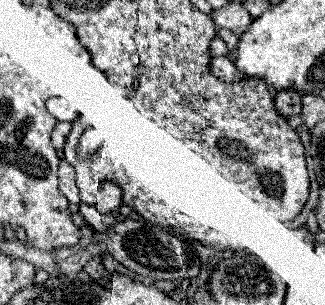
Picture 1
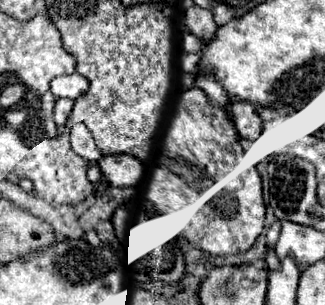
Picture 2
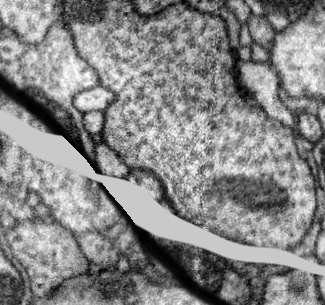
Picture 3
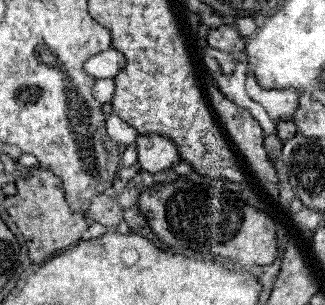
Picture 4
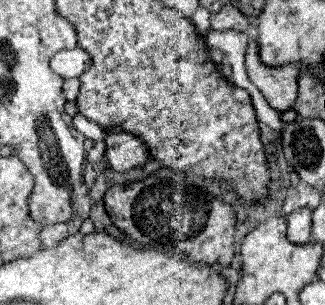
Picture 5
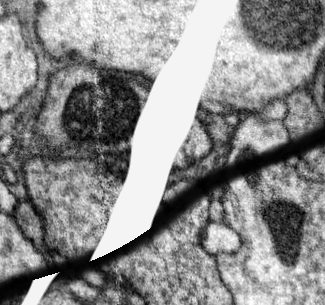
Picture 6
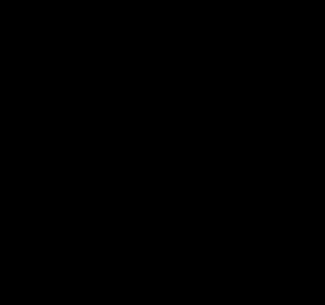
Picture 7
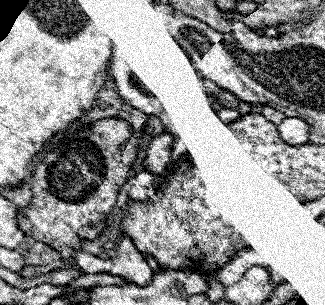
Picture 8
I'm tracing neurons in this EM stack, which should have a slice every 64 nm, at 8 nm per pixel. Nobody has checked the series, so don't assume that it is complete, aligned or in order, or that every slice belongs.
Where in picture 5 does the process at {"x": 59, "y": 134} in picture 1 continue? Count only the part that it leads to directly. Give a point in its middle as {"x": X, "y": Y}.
{"x": 71, "y": 89}

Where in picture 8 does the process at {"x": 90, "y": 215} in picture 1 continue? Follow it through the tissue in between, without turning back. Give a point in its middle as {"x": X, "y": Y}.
{"x": 157, "y": 157}

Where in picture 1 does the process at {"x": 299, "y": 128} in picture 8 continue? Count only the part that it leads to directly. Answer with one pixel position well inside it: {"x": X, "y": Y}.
{"x": 64, "y": 108}

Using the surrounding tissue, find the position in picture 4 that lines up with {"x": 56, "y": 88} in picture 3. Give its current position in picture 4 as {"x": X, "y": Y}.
{"x": 67, "y": 48}

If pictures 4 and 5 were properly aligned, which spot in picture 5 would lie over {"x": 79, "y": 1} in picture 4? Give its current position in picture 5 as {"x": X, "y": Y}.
{"x": 43, "y": 2}

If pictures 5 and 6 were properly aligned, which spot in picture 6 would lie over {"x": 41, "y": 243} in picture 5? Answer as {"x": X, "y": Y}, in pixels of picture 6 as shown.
{"x": 277, "y": 105}

